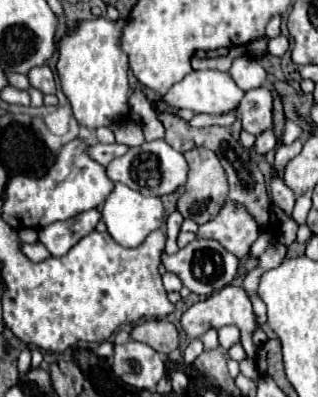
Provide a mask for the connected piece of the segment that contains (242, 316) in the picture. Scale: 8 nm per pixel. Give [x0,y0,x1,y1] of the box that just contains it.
[181,285,255,357]

